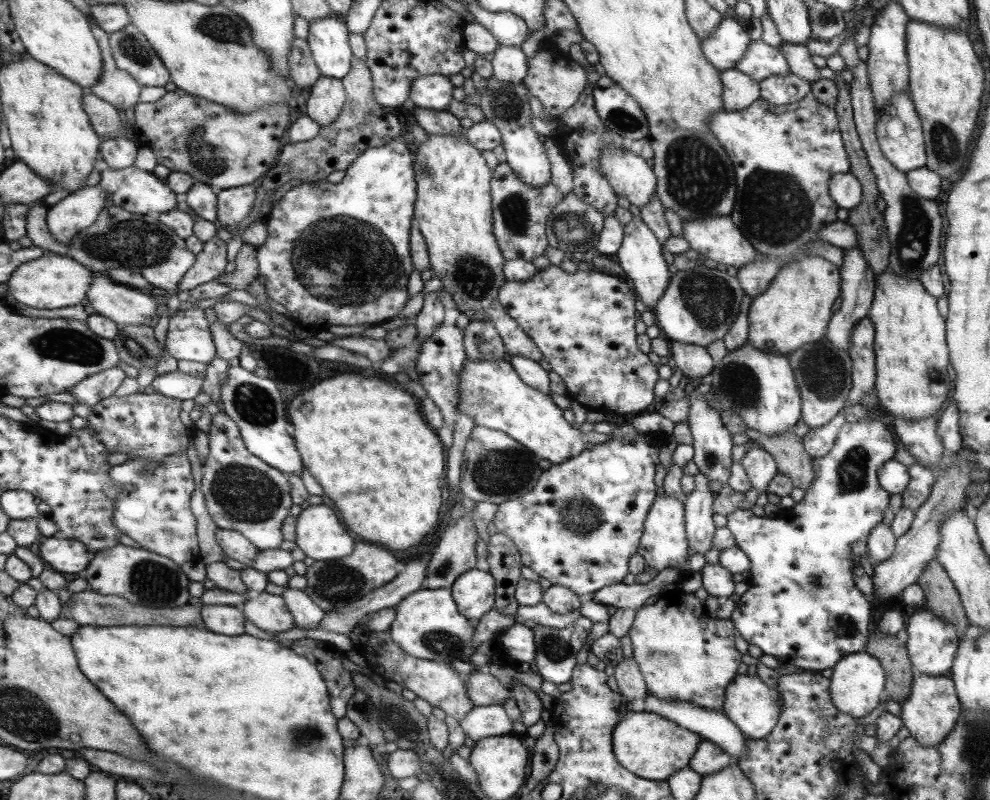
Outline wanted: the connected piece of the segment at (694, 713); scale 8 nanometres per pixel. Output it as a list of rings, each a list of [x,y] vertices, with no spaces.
[[[647,693],[644,700],[639,703],[639,708],[644,712],[650,712],[651,714],[658,714],[662,717],[672,719],[672,721],[677,722],[681,727],[699,734],[700,738],[722,747],[723,750],[731,754],[732,758],[736,761],[739,761],[740,758],[743,758],[743,754],[747,754],[748,752],[748,746],[746,746],[747,736],[744,735],[743,731],[741,731],[728,716],[725,716],[722,711],[710,711],[692,705],[691,702],[658,699],[655,695],[650,695],[649,693]]]

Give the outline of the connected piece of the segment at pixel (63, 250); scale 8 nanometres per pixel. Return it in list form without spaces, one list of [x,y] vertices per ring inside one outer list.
[[[44,199],[30,206],[28,229],[29,237],[34,244],[44,248],[48,254],[69,255],[71,252],[69,246],[56,241],[49,228],[49,213],[52,207]]]

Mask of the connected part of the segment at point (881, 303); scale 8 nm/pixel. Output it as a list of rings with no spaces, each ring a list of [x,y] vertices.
[[[885,271],[875,278],[875,300],[868,318],[875,323],[875,391],[886,415],[902,420],[922,420],[936,415],[948,392],[952,390],[952,380],[948,378],[947,322],[940,316],[936,297],[918,279],[906,279],[894,271]]]

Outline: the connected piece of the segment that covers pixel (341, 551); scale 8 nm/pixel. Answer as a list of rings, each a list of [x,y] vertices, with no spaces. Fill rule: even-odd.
[[[328,502],[319,505],[310,505],[308,508],[296,517],[296,544],[300,550],[303,550],[306,556],[315,561],[334,560],[335,558],[344,558],[352,554],[355,550],[354,538],[348,534],[334,514],[334,510],[328,508]]]

